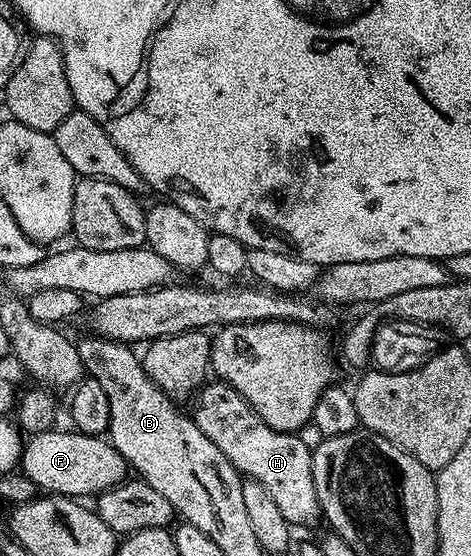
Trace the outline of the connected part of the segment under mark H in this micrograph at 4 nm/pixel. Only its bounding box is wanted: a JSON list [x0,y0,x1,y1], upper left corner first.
[192,380,320,527]

